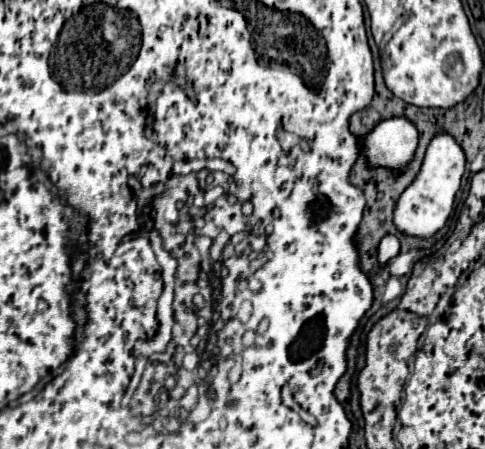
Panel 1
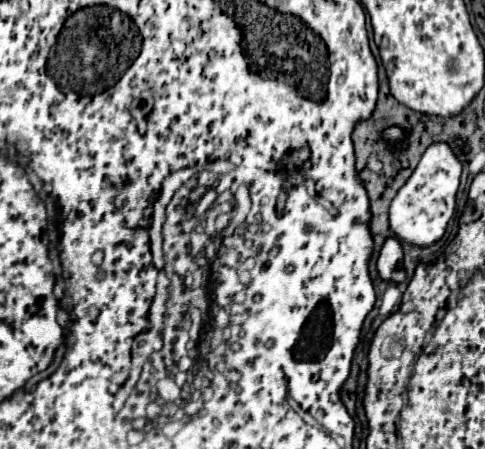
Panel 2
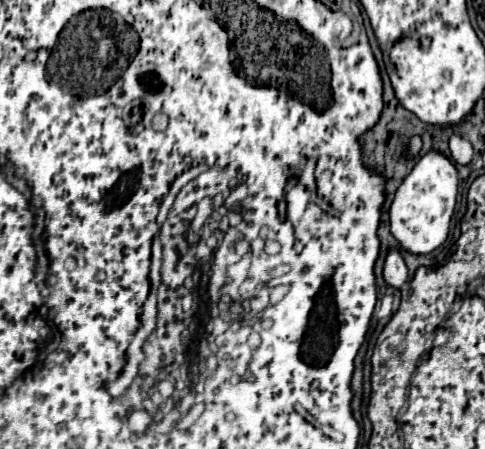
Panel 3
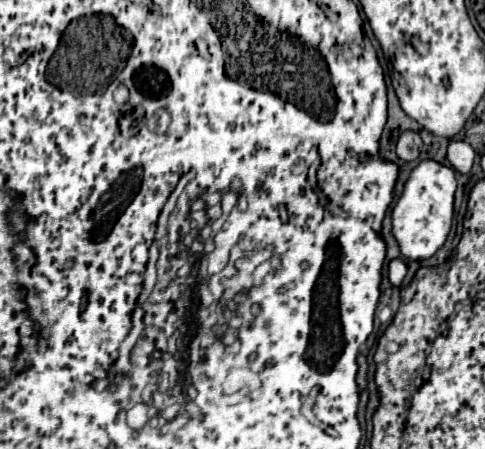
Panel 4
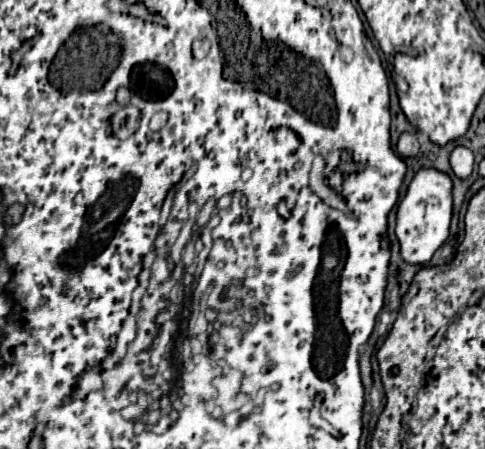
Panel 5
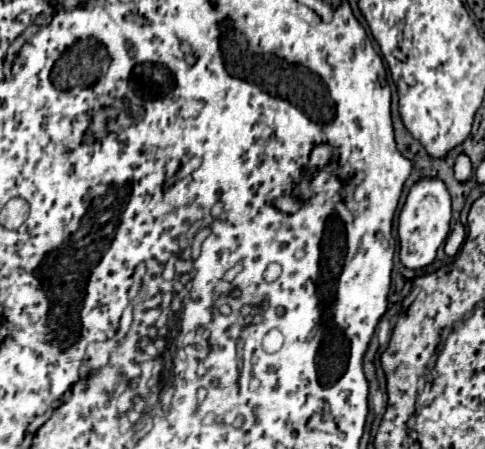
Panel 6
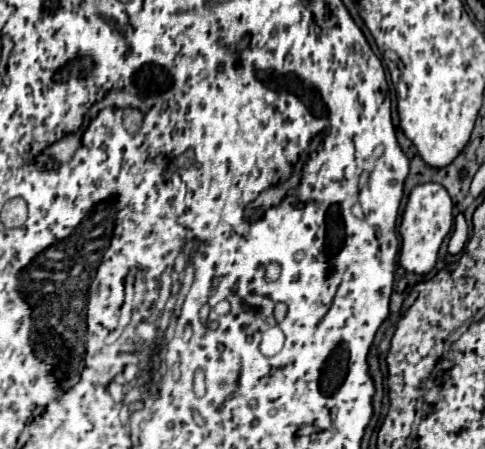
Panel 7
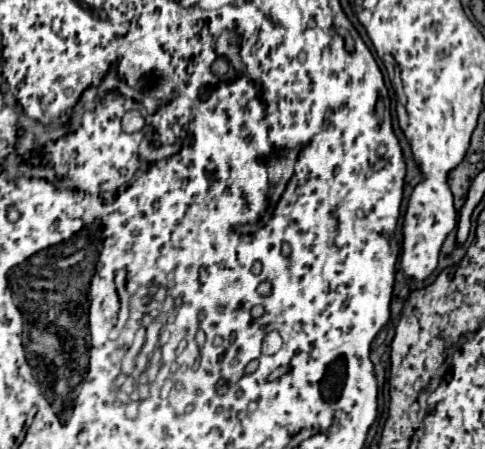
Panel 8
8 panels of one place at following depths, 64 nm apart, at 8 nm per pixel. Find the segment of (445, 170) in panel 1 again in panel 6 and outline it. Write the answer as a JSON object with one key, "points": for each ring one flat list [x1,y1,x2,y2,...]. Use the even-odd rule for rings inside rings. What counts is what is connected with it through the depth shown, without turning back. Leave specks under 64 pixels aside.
{"points":[[422,178,418,180,406,198,406,204,398,218,398,238,400,238,400,262,406,268,420,270,434,262,438,246,448,238,450,232,450,220,452,220,452,206,450,206,450,194,444,188,442,180,430,180]]}

